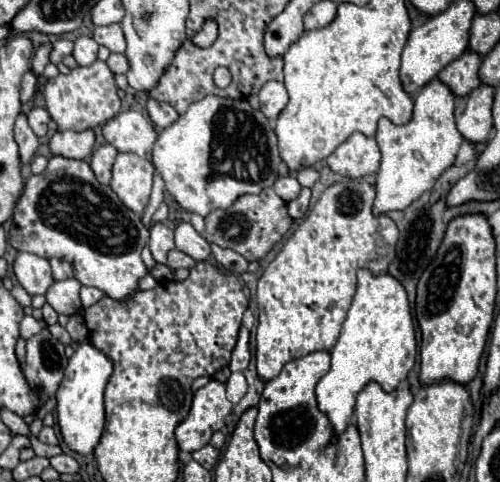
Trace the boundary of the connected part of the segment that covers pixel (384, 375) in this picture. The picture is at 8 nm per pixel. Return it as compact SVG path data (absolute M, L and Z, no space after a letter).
M359 269L357 279L357 293L331 353L331 369L315 387L317 407L327 415L333 427L331 441L337 441L337 437L347 429L355 409L357 393L367 383L375 381L383 387L383 391L395 391L413 369L417 357L415 329L403 285L399 285L399 281L387 273L375 277L367 269Z

